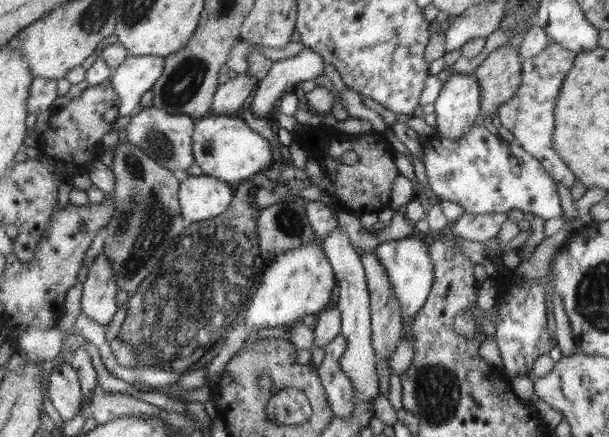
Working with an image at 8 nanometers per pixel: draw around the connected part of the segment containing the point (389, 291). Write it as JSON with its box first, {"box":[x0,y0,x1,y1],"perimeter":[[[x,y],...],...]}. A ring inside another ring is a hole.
{"box":[361,251,404,360],"perimeter":[[[375,251],[364,252],[361,256],[361,262],[366,274],[366,285],[370,294],[370,321],[371,321],[371,344],[379,360],[390,360],[391,355],[398,347],[400,337],[404,332],[402,324],[402,310],[399,300],[395,296],[395,291],[382,263],[377,258]]]}

